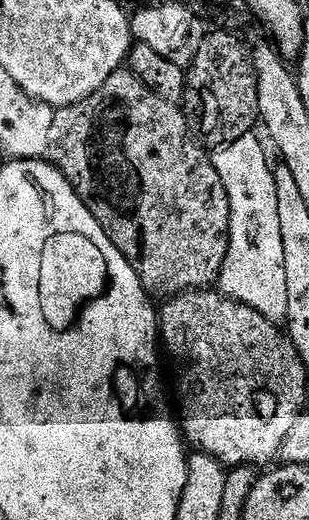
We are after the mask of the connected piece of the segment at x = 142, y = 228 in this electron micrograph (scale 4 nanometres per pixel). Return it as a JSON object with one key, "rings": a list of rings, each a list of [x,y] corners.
{"rings":[[[129,68],[116,70],[94,94],[80,103],[54,109],[48,147],[49,160],[89,204],[114,246],[130,260],[151,298],[169,299],[180,293],[205,289],[221,278],[230,246],[231,215],[230,197],[224,183],[211,154],[192,136],[185,112],[160,99],[153,89],[144,87]]]}

